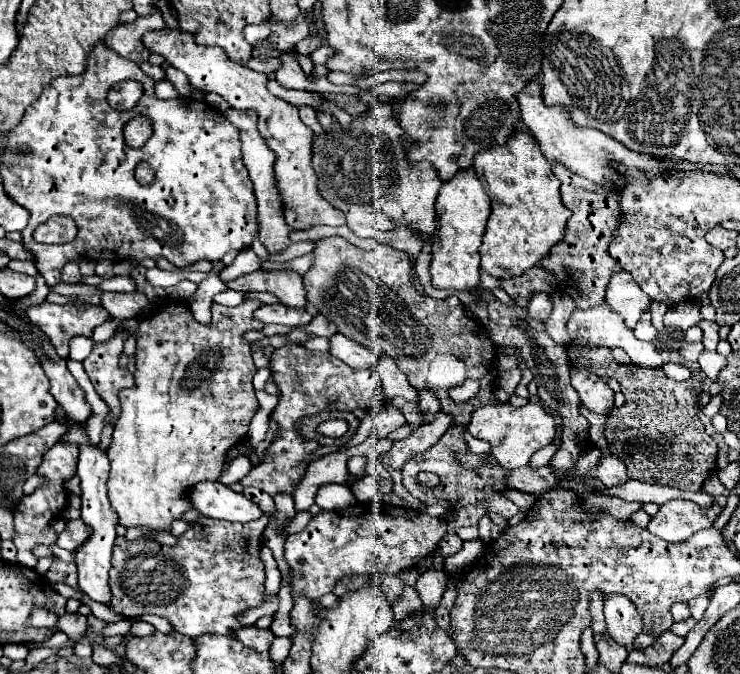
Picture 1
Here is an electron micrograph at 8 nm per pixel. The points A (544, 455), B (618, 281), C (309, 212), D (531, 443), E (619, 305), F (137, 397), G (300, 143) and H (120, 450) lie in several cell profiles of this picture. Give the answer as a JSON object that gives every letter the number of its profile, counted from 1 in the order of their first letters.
{"A":1,"B":2,"C":3,"D":4,"E":2,"F":5,"G":3,"H":5}

